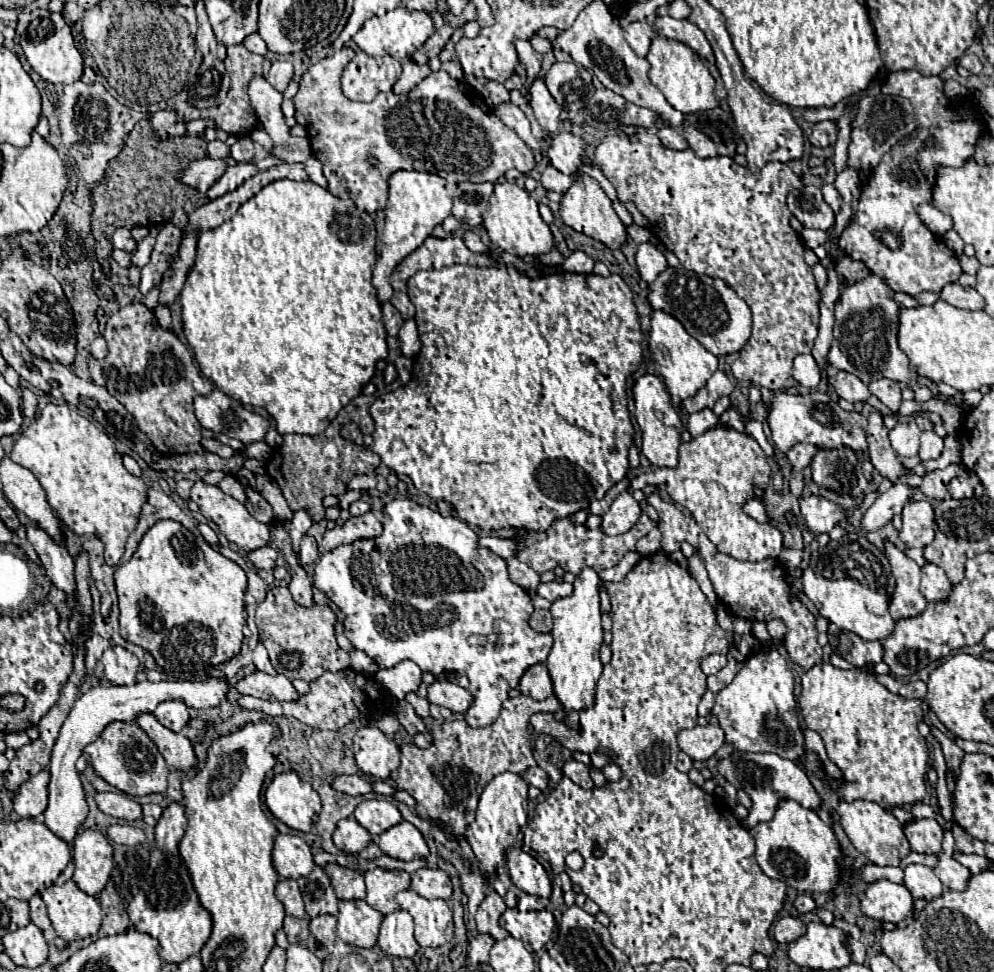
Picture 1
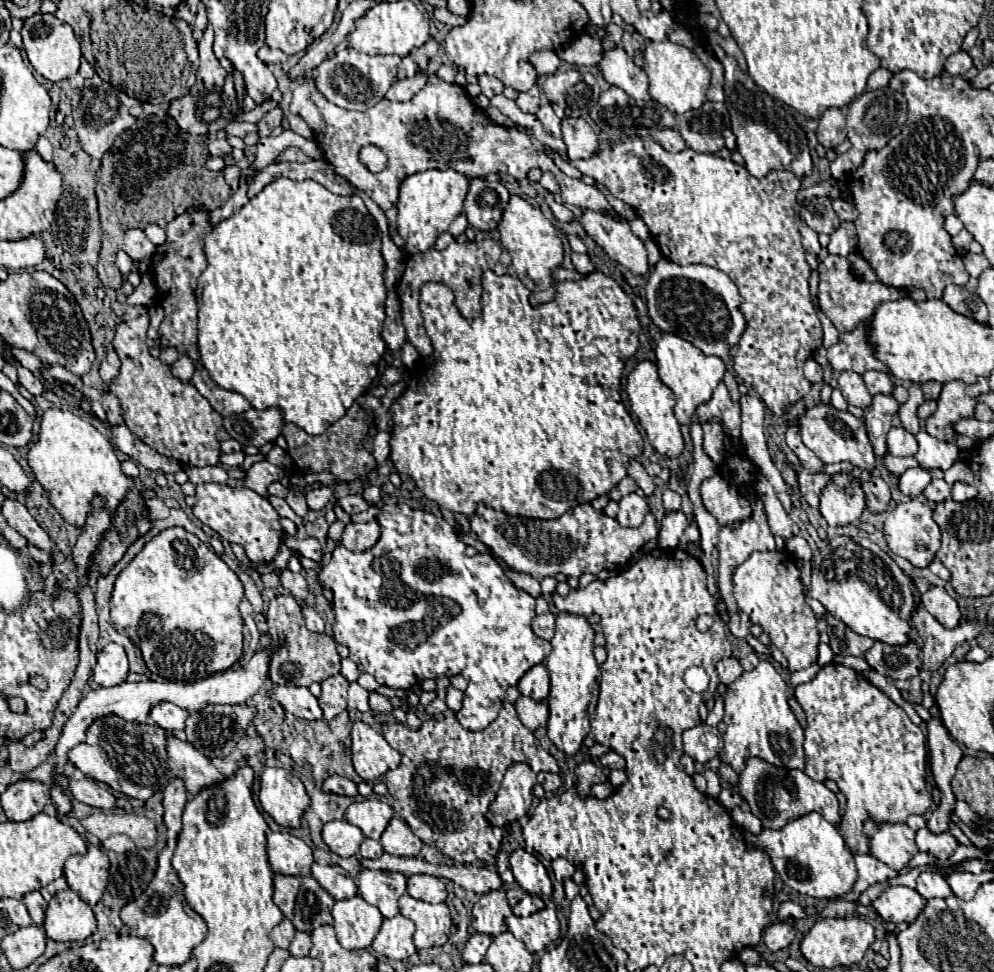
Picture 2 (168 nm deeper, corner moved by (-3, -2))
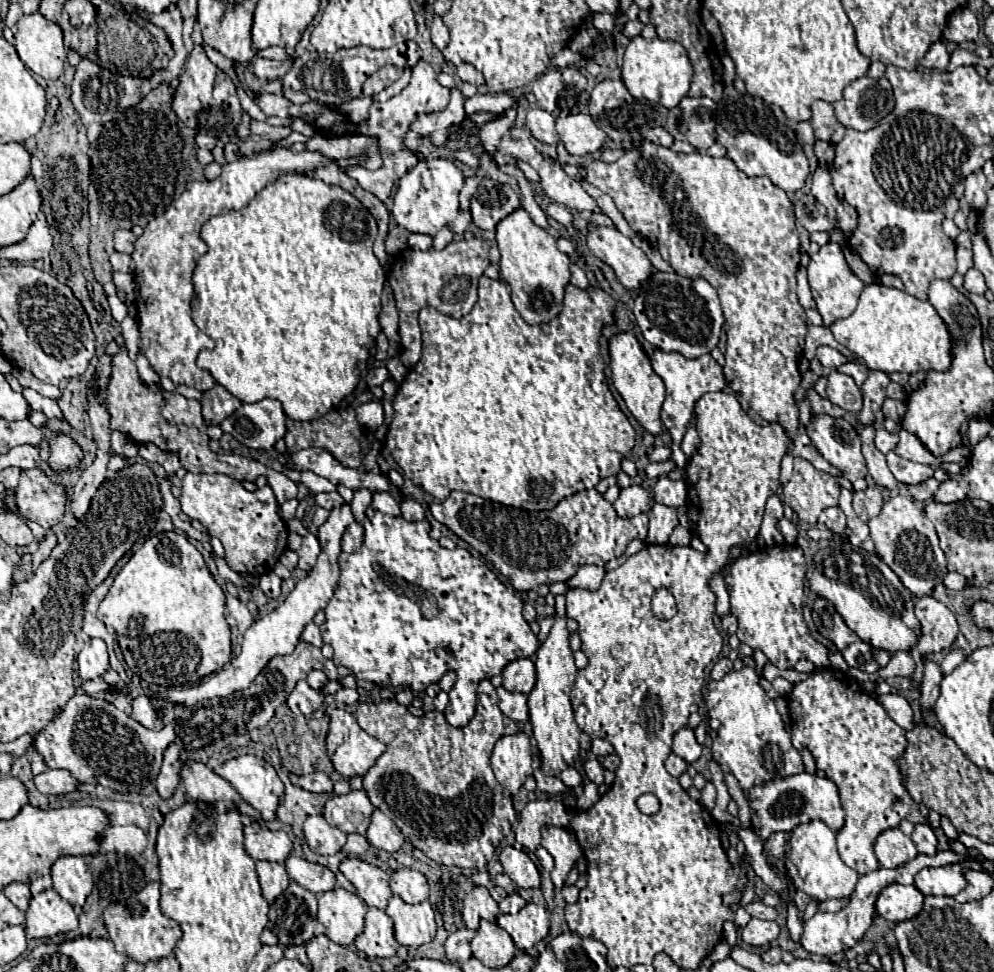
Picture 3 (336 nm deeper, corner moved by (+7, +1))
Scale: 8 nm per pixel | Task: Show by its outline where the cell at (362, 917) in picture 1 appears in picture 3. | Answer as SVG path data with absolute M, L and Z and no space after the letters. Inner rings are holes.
M342 888L318 896L318 920L324 924L326 936L340 946L350 946L364 930L366 910L364 900Z

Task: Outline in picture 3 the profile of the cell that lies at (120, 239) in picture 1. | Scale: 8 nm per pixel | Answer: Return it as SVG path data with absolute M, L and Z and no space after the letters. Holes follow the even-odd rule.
M118 230L118 232L114 232L114 248L118 252L130 254L134 250L134 242L136 242L136 236L130 230Z

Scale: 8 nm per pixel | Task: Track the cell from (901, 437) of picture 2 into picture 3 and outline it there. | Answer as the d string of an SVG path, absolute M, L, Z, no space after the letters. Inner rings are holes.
M878 428L878 430L876 430L876 436L874 436L874 444L876 444L876 448L878 448L882 454L886 454L886 452L890 452L890 450L896 448L898 436L892 434L892 432L886 432L884 428Z

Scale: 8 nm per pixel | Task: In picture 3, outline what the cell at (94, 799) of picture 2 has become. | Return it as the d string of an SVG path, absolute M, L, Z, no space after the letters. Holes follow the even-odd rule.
M46 770L34 776L34 786L42 794L66 794L76 790L78 780L74 780L66 770Z

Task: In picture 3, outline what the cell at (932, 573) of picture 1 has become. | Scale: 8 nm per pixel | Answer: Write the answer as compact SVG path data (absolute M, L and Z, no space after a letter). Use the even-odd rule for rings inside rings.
M924 596L916 600L916 616L922 624L922 638L918 646L912 650L912 656L916 662L912 677L914 682L921 682L923 678L922 656L950 648L958 634L958 622L954 614L932 596Z

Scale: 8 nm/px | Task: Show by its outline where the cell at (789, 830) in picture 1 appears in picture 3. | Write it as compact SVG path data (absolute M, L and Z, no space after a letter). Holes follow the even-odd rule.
M814 820L810 824L798 826L790 836L790 848L792 852L786 856L786 870L788 876L794 880L796 890L806 892L812 900L848 898L854 892L860 876L840 860L836 850L836 836L826 824Z

